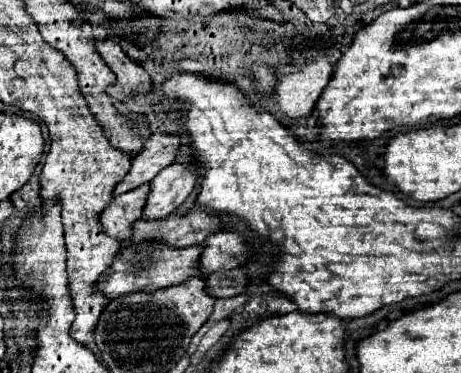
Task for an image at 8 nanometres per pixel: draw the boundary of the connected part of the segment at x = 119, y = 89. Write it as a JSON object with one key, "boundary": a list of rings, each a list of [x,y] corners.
{"boundary":[[[98,39],[96,51],[106,61],[106,65],[116,75],[116,83],[110,85],[110,97],[124,101],[134,93],[148,93],[150,91],[150,77],[142,65],[134,63],[122,47],[112,39]]]}

